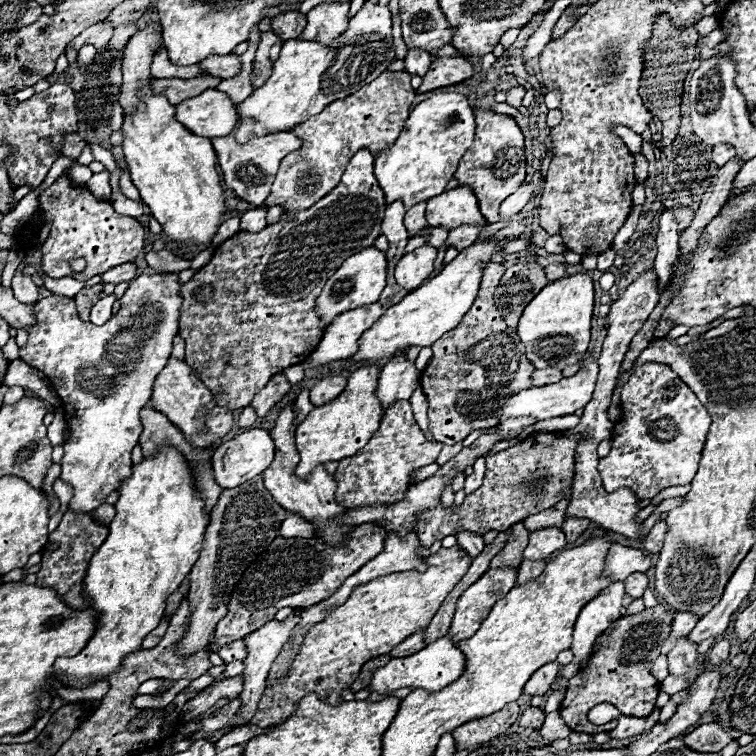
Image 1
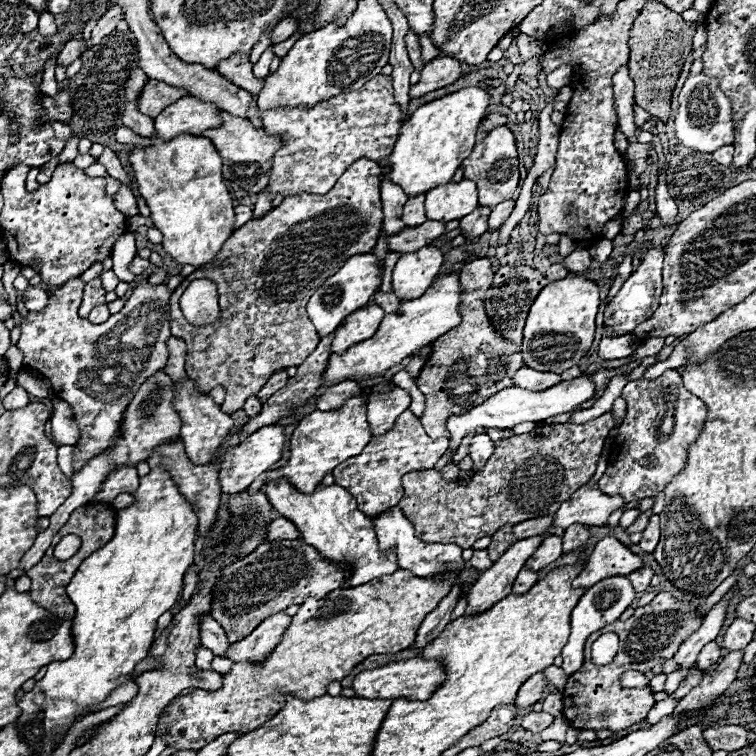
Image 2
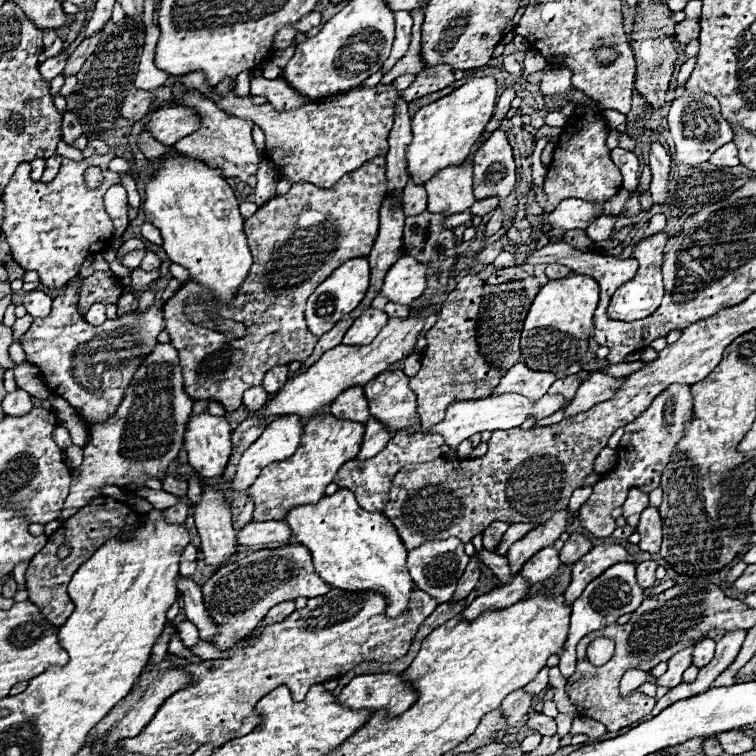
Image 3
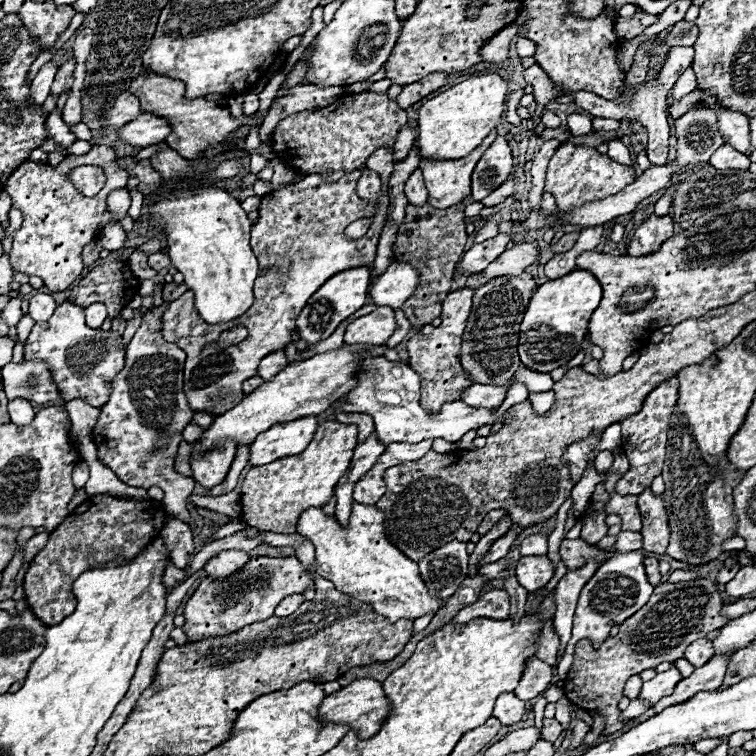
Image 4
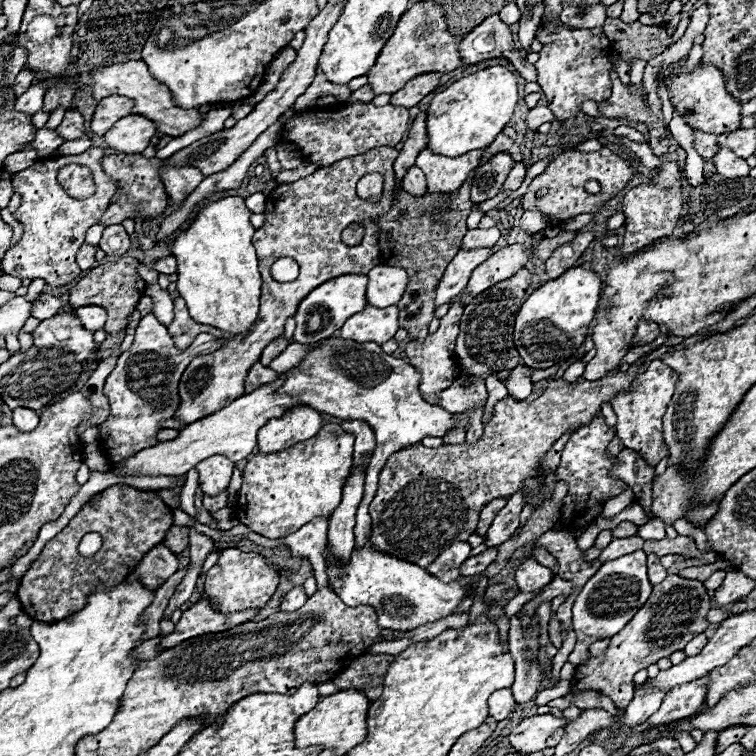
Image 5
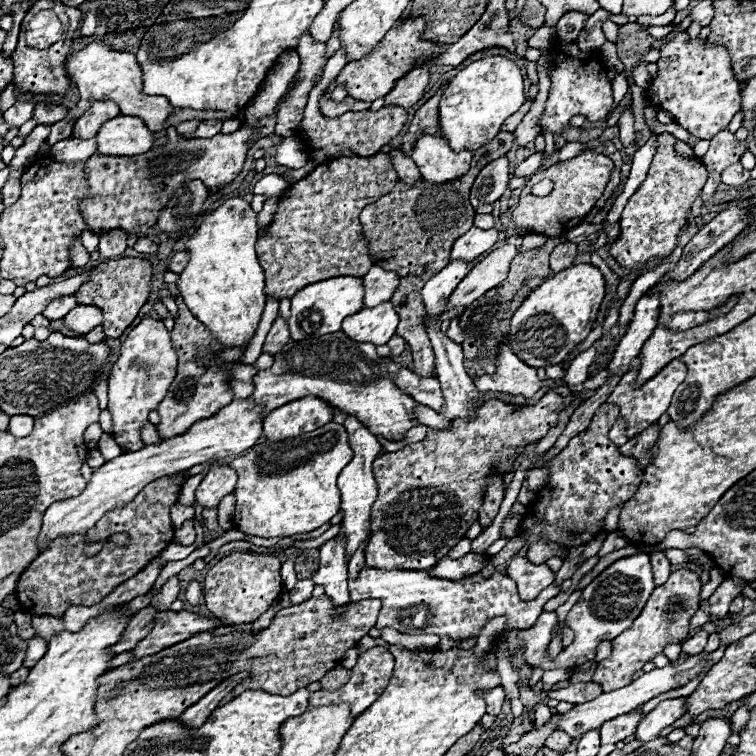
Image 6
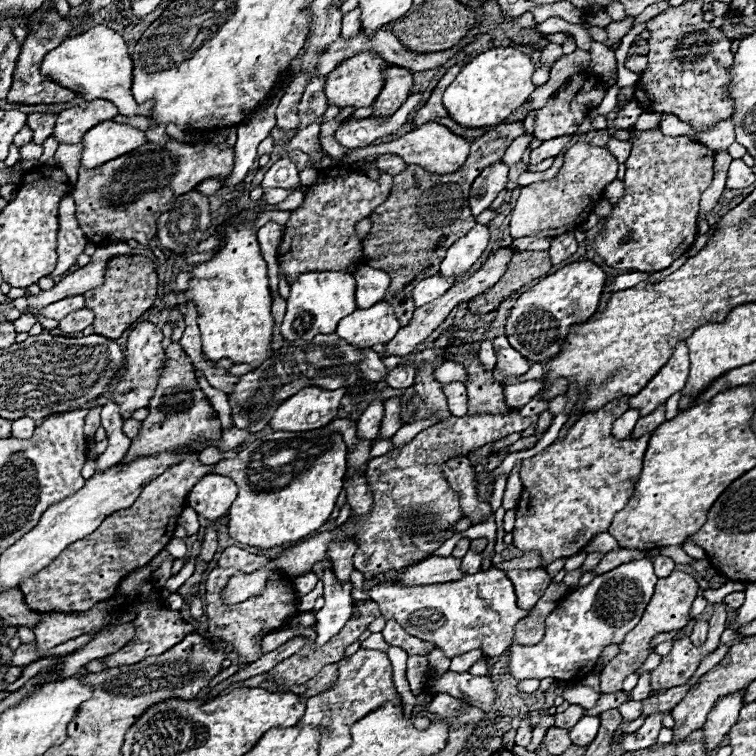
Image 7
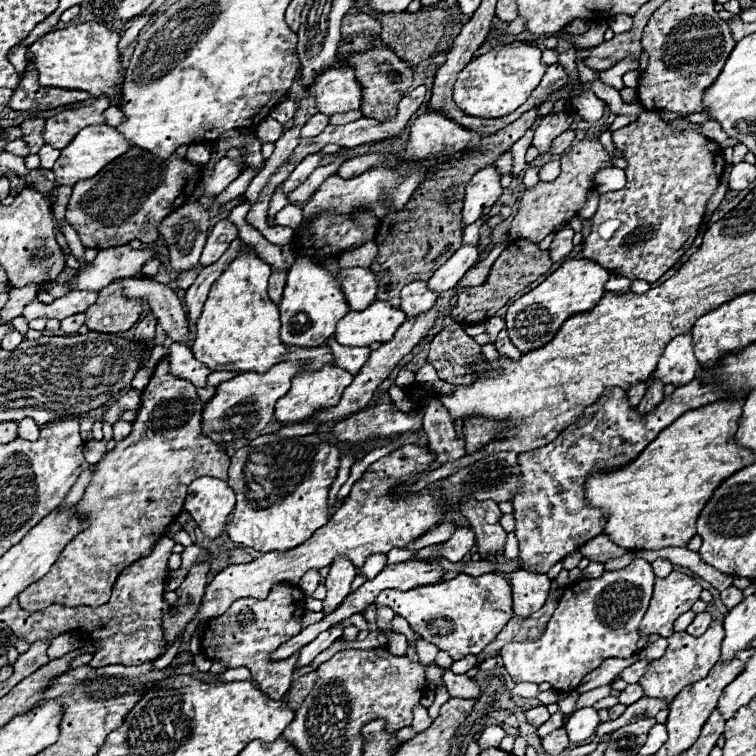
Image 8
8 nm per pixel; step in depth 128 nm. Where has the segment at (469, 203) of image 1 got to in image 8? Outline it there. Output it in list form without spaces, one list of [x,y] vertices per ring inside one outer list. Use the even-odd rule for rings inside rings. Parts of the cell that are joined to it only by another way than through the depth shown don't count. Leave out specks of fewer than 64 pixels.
[[[428,110],[414,120],[404,156],[410,160],[422,160],[434,156],[436,152],[442,152],[442,148],[462,150],[470,140],[470,130],[456,124],[440,110]],[[337,156],[330,164],[316,168],[298,188],[294,188],[294,190],[288,194],[288,200],[290,200],[290,202],[306,202],[306,200],[316,192],[316,188],[318,188],[328,176],[335,174],[338,166],[348,158],[351,158],[351,156]]]

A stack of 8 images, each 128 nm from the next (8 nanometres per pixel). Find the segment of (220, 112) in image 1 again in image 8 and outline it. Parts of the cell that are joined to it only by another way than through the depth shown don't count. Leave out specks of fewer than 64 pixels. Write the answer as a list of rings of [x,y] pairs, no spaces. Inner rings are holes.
[[[98,124],[98,126],[88,126],[82,128],[74,140],[62,150],[60,158],[54,164],[54,174],[56,174],[56,182],[60,186],[74,186],[80,180],[88,180],[92,176],[96,176],[106,164],[110,164],[112,160],[116,160],[118,156],[122,156],[122,152],[128,150],[130,144],[126,144],[126,138],[122,134],[116,132],[116,128],[106,126],[106,124]]]

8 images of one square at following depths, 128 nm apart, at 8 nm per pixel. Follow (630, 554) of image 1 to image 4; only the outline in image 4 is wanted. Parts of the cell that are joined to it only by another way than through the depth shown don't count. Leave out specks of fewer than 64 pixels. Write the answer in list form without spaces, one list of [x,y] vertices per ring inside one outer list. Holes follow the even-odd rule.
[[[590,560],[590,564],[582,566],[578,572],[568,572],[556,586],[554,590],[554,598],[556,598],[556,614],[554,614],[554,628],[560,636],[562,642],[562,650],[566,648],[568,640],[570,640],[570,630],[572,630],[572,616],[574,616],[574,608],[580,596],[580,590],[584,588],[586,580],[590,580],[590,576],[594,576],[594,572],[598,570],[600,562]]]

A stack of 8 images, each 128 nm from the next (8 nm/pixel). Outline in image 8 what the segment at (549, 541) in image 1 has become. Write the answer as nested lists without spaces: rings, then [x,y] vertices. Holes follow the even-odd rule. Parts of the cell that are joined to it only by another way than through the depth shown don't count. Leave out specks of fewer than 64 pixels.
[[[516,570],[512,576],[512,610],[514,616],[530,616],[548,600],[550,578],[546,574]]]

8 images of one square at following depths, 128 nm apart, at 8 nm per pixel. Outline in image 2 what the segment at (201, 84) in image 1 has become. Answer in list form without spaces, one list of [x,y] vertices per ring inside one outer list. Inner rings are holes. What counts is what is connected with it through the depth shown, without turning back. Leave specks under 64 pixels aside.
[[[148,80],[148,84],[144,86],[144,90],[138,96],[138,110],[146,116],[158,116],[158,112],[162,112],[162,108],[174,104],[176,100],[188,96],[186,90],[182,88],[174,88],[168,86],[164,82],[158,80]]]

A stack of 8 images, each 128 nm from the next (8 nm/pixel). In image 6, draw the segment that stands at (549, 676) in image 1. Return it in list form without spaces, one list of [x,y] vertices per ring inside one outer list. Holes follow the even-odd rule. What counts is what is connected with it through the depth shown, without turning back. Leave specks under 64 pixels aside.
[[[496,686],[492,690],[482,692],[482,698],[486,700],[486,712],[492,716],[498,716],[502,710],[502,702],[504,702],[504,688]]]

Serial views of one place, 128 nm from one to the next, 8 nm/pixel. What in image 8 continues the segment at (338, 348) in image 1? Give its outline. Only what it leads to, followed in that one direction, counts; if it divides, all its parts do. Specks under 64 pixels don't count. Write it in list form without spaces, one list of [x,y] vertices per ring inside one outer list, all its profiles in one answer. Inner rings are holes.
[[[374,300],[362,312],[348,312],[336,328],[336,340],[342,346],[370,346],[374,342],[392,340],[394,332],[404,324],[406,314],[388,302]]]

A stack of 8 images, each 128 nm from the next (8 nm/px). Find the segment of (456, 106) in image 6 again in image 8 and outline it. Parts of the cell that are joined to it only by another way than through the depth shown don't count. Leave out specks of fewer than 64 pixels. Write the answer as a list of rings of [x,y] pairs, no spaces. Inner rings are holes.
[[[514,42],[500,48],[492,48],[490,52],[474,58],[458,76],[454,84],[454,102],[470,116],[478,118],[502,118],[512,114],[518,106],[522,106],[530,94],[540,84],[546,64],[542,64],[542,50],[526,44]]]

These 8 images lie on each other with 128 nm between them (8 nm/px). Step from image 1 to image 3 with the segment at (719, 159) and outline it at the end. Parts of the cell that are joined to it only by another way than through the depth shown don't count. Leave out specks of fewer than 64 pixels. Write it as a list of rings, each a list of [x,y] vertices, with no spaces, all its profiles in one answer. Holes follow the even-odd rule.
[[[734,142],[724,144],[722,148],[718,148],[718,150],[714,152],[714,156],[710,156],[708,162],[714,164],[714,166],[738,166],[740,160],[738,160],[736,144],[734,144]]]

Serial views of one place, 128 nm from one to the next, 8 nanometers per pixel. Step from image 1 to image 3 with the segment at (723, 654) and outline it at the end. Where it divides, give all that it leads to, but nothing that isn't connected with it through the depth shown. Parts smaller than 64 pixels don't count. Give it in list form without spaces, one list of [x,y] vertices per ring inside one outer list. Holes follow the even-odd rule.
[[[704,638],[704,640],[696,642],[696,646],[692,650],[692,664],[698,668],[706,666],[714,656],[714,646],[716,646],[716,642],[712,638]]]

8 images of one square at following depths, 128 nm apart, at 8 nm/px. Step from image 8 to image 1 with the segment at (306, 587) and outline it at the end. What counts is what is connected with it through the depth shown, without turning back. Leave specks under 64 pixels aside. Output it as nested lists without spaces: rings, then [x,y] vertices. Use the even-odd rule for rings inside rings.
[[[290,614],[286,620],[278,622],[278,620],[270,620],[268,624],[264,624],[262,628],[258,628],[256,632],[252,632],[250,636],[244,638],[244,644],[246,644],[246,658],[244,658],[244,690],[242,690],[242,708],[238,712],[238,716],[234,718],[234,726],[238,724],[244,724],[248,722],[248,718],[254,714],[254,706],[258,704],[264,688],[266,688],[266,678],[268,678],[268,672],[272,668],[272,662],[276,660],[276,656],[280,654],[282,646],[286,644],[286,640],[290,638],[290,632],[296,628],[296,624],[300,622],[300,616],[298,614]]]

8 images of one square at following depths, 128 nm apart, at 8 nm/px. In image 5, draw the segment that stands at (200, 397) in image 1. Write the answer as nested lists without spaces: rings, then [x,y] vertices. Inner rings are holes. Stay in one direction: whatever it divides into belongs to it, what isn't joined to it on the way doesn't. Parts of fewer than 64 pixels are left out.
[[[210,456],[210,460],[204,460],[198,468],[198,482],[206,496],[218,496],[224,492],[230,484],[230,476],[234,470],[234,462],[226,460],[226,456]]]

